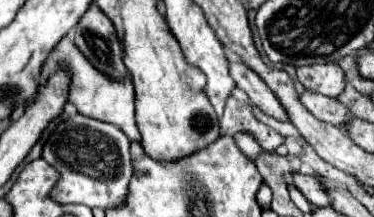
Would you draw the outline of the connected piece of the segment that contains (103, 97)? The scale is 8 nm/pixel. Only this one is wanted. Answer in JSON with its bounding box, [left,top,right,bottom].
[43,36,141,140]

